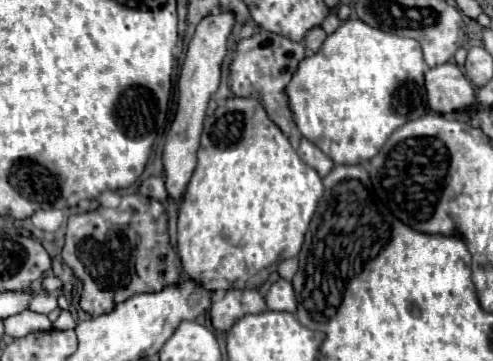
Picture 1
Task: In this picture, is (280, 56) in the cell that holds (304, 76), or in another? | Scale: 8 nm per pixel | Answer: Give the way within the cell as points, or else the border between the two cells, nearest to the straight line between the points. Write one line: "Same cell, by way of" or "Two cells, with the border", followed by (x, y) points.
Two cells, with the border (302, 138), (301, 132), (295, 126), (293, 115), (291, 110), (289, 110), (287, 95), (283, 90), (291, 81), (299, 62), (307, 54)

